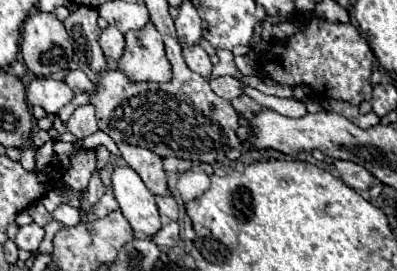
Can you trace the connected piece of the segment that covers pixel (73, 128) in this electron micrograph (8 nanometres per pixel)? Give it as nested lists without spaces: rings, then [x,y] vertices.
[[[84,104],[84,106],[76,108],[76,112],[70,116],[70,122],[68,122],[68,132],[72,132],[76,136],[76,142],[74,142],[76,152],[82,150],[84,138],[94,134],[96,130],[98,130],[98,124],[96,124],[96,116],[94,116],[94,106]]]

